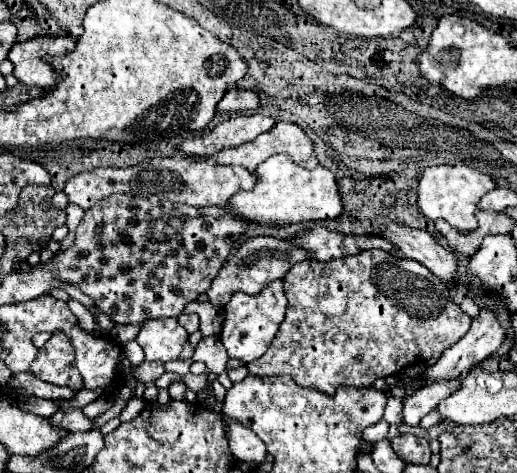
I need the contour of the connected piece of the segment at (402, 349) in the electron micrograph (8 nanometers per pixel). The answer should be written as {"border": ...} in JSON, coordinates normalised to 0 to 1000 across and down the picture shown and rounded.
{"border":[[[712,529],[689,541],[665,541],[638,554],[588,550],[569,558],[549,588],[549,622],[557,630],[553,668],[522,723],[515,748],[476,770],[495,795],[565,795],[576,816],[646,833],[654,812],[712,820],[727,799],[778,786],[785,774],[855,753],[909,693],[909,672],[870,634],[867,605],[843,592],[828,567],[805,550],[774,550],[743,529]]]}

